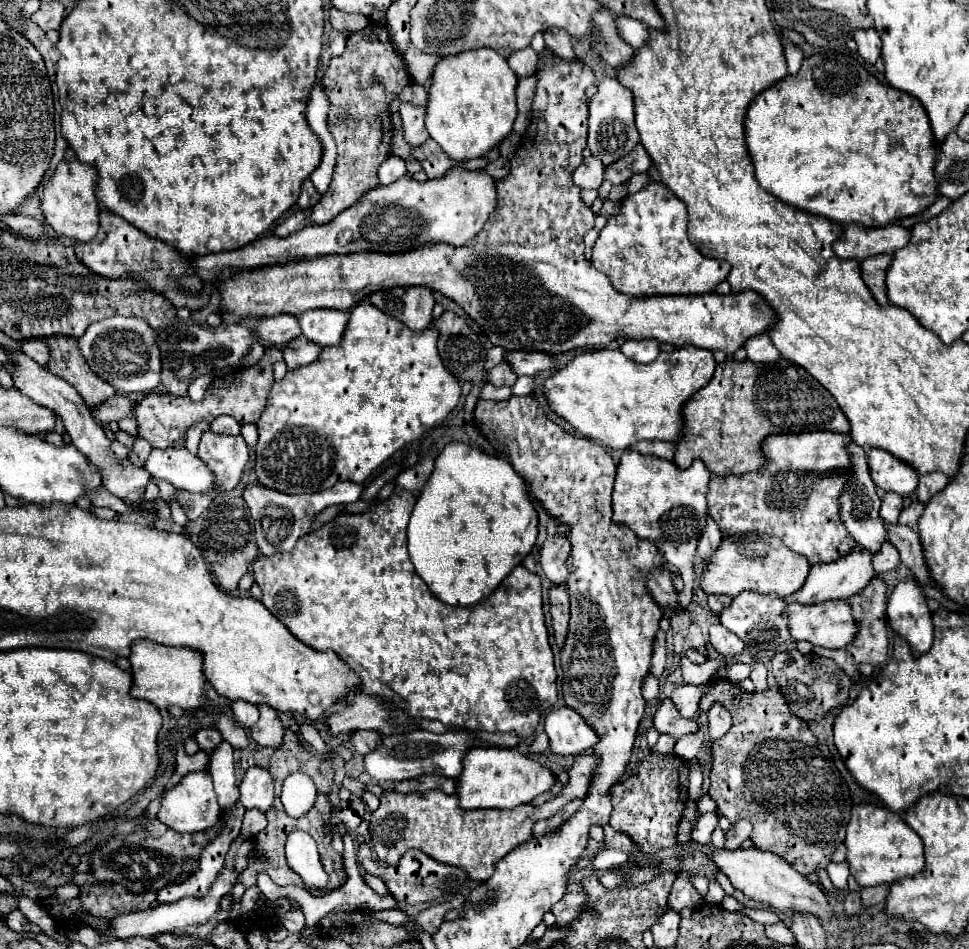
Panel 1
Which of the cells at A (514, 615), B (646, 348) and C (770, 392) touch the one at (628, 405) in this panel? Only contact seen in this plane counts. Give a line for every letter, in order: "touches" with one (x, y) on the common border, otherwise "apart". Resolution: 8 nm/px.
A: apart
B: touches (638, 361)
C: touches (689, 400)

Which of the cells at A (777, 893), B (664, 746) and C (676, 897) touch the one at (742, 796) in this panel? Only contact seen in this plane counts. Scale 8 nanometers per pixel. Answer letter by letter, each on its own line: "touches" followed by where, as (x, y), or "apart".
A: touches (782, 858)
B: apart
C: apart

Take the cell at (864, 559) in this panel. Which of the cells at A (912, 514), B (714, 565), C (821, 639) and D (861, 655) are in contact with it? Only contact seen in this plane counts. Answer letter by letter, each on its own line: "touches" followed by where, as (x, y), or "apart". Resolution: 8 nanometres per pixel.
A: apart
B: touches (802, 585)
C: touches (817, 603)
D: touches (861, 589)

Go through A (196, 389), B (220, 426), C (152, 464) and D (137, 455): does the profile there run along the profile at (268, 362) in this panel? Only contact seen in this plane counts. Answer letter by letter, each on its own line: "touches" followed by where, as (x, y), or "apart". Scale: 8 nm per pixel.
A: touches (204, 393)
B: touches (227, 415)
C: touches (168, 447)
D: touches (146, 440)

